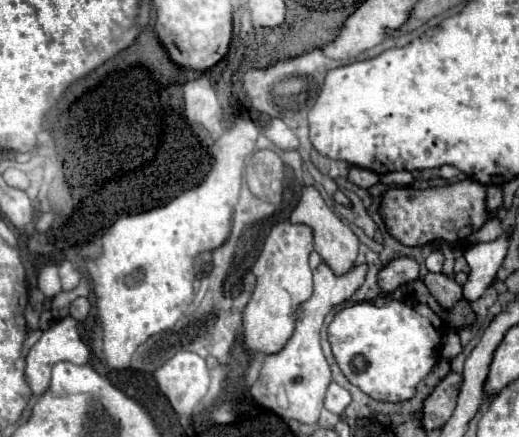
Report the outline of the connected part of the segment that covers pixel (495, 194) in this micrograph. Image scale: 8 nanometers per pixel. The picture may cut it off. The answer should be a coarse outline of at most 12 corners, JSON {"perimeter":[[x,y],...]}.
{"perimeter":[[487,187],[487,209],[495,215],[503,205],[503,193]]}

